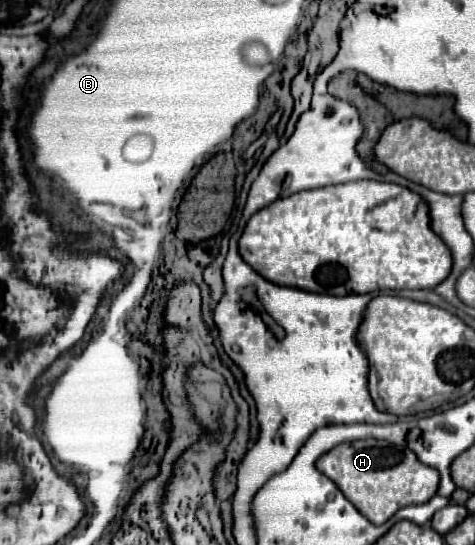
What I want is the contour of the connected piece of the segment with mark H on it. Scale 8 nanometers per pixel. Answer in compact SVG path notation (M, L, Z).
M355 440L343 442L331 448L317 460L317 470L331 478L345 498L365 516L371 524L387 522L397 510L427 502L437 494L439 474L435 468L429 468L417 460L417 456L407 446L387 444L383 440Z

